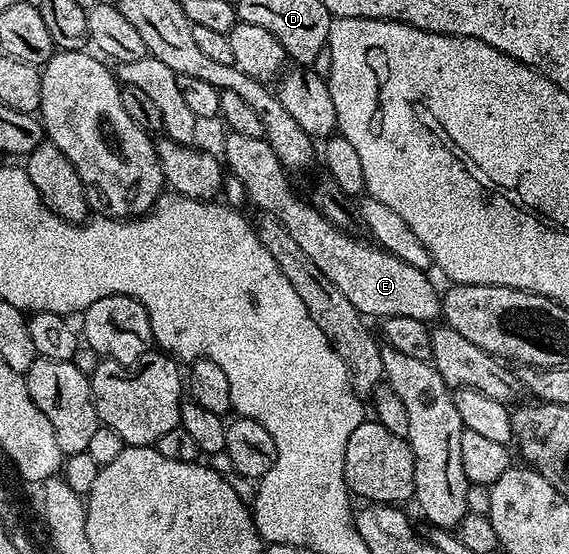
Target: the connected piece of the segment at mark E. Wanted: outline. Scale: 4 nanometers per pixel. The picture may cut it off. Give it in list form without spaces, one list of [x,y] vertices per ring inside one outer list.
[[[229,132],[227,136],[222,161],[231,176],[242,179],[244,194],[247,195],[249,202],[253,206],[256,204],[261,209],[261,214],[278,219],[282,227],[286,227],[286,231],[290,231],[290,236],[298,242],[298,247],[302,247],[302,252],[315,263],[318,271],[322,271],[322,275],[326,275],[326,279],[330,279],[330,283],[334,283],[334,287],[338,287],[338,291],[342,291],[342,295],[346,295],[346,299],[350,299],[350,303],[354,303],[356,310],[365,318],[383,319],[406,315],[406,319],[432,323],[441,316],[441,290],[436,290],[435,283],[428,278],[429,274],[425,270],[410,267],[410,263],[402,263],[402,259],[398,259],[393,253],[387,253],[371,240],[359,241],[359,236],[344,233],[338,227],[334,227],[334,223],[327,221],[305,198],[303,201],[292,190],[292,185],[288,182],[289,170],[284,168],[278,155],[274,155],[274,147],[270,147],[270,143],[263,137],[238,135],[233,132]]]

